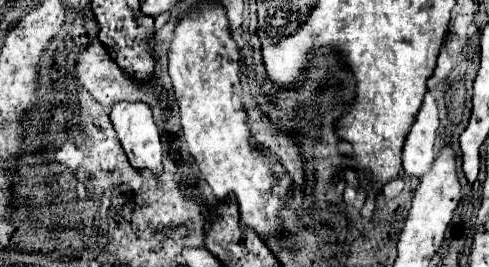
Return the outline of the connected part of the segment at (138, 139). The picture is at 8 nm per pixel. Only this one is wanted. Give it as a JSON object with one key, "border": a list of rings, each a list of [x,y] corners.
{"border":[[[120,102],[112,108],[110,120],[118,132],[118,138],[122,142],[122,148],[126,150],[126,156],[130,164],[136,170],[150,170],[152,174],[162,174],[162,140],[160,130],[152,120],[152,110],[144,102]]]}

